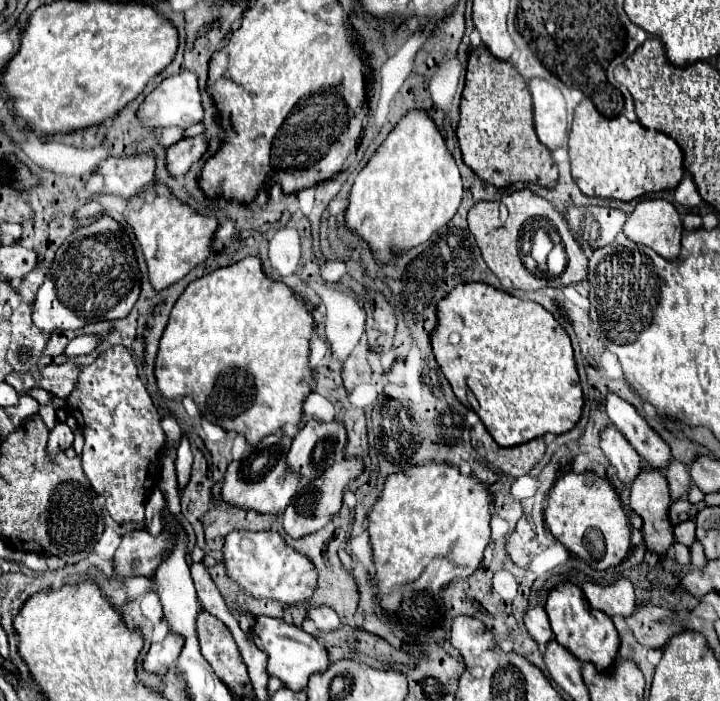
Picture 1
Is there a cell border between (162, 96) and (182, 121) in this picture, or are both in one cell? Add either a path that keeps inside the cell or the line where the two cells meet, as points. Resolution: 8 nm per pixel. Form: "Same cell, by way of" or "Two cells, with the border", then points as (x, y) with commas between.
Same cell, by way of (170, 110)

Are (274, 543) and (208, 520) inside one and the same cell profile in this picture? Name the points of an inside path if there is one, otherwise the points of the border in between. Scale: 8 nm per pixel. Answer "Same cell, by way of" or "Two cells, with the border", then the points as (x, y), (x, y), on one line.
Two cells, with the border (222, 550), (225, 544), (225, 539), (232, 530), (246, 529), (249, 531), (266, 531), (273, 528)

